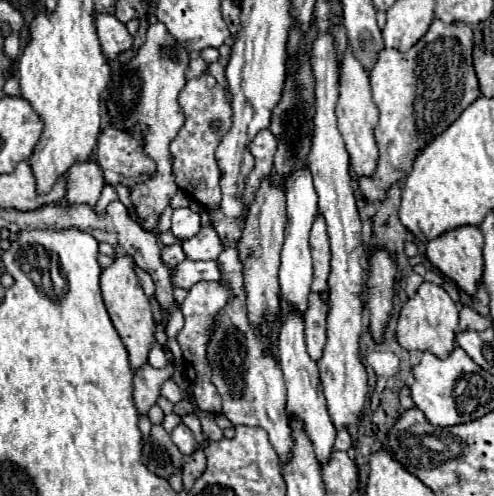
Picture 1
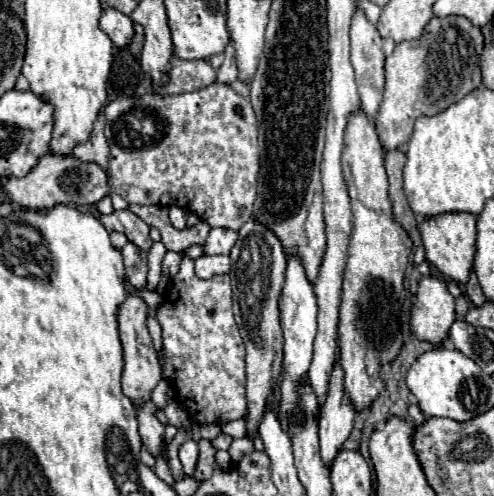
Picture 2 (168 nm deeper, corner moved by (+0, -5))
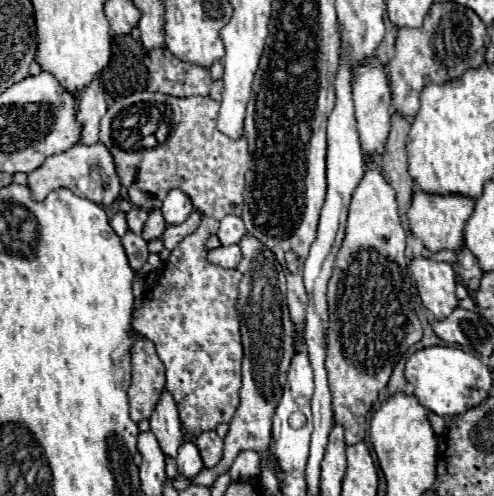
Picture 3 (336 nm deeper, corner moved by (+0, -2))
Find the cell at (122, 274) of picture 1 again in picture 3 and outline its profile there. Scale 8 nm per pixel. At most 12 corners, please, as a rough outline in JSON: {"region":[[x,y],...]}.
{"region":[[134,329],[130,417],[148,419],[164,391],[164,365]]}

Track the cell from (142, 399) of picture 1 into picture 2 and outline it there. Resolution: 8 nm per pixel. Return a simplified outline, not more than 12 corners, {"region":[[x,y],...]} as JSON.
{"region":[[152,402],[136,408],[142,444],[156,458],[164,426]]}

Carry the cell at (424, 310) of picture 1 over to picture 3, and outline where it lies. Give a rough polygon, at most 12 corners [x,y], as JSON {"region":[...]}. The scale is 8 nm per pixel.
{"region":[[412,259],[424,307],[436,321],[456,309],[450,263]]}

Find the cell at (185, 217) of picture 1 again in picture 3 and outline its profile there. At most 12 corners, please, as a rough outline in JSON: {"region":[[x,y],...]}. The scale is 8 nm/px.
{"region":[[180,189],[162,205],[168,225],[184,223],[194,205]]}

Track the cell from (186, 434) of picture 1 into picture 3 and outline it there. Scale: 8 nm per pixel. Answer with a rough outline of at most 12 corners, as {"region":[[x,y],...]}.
{"region":[[194,441],[178,449],[178,471],[188,479],[204,465]]}

